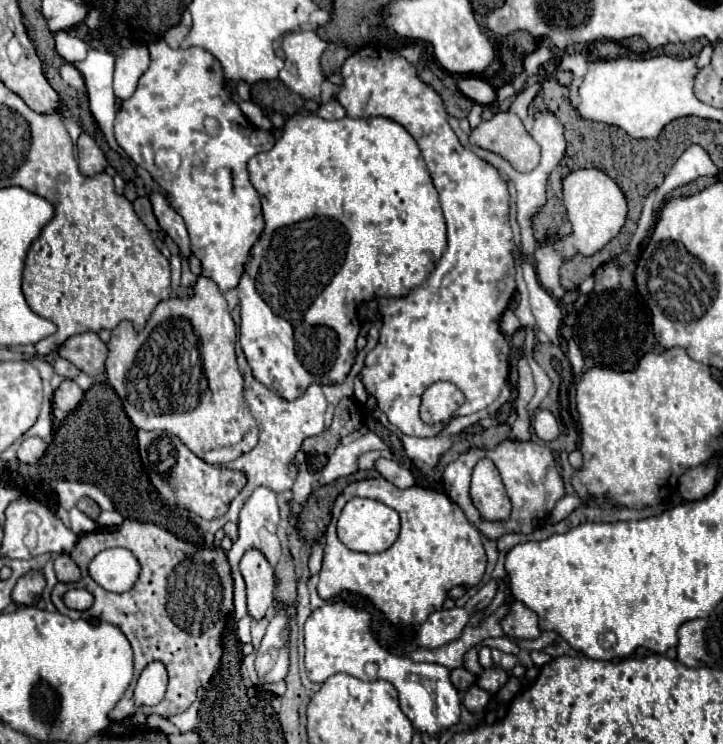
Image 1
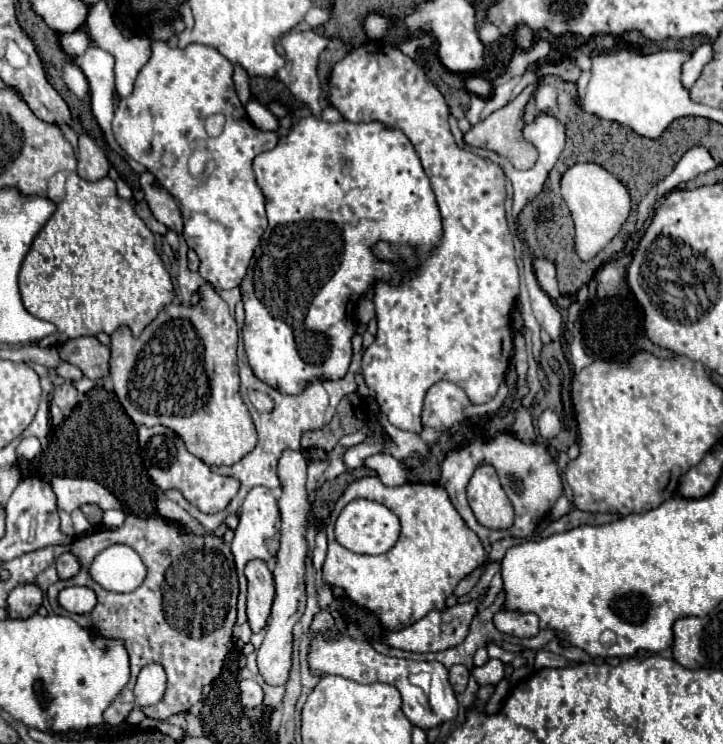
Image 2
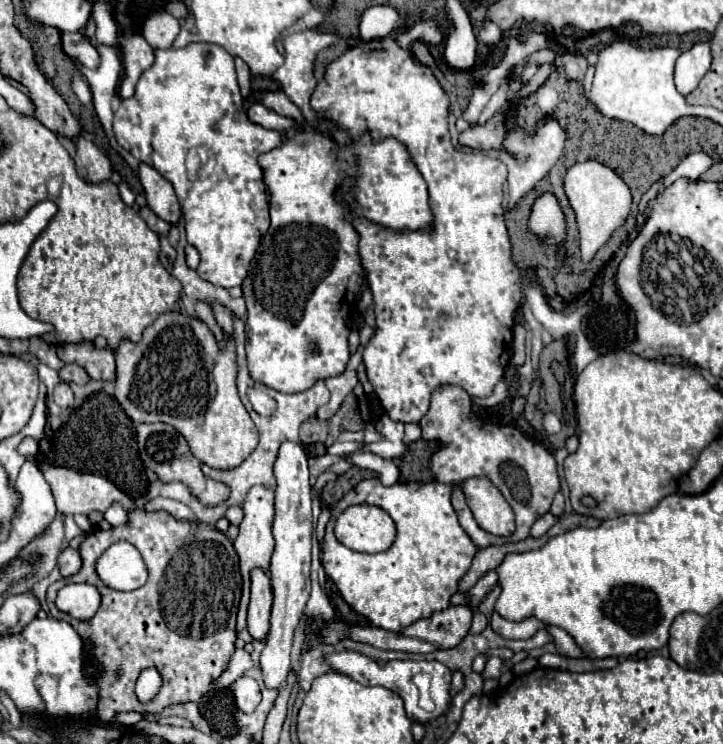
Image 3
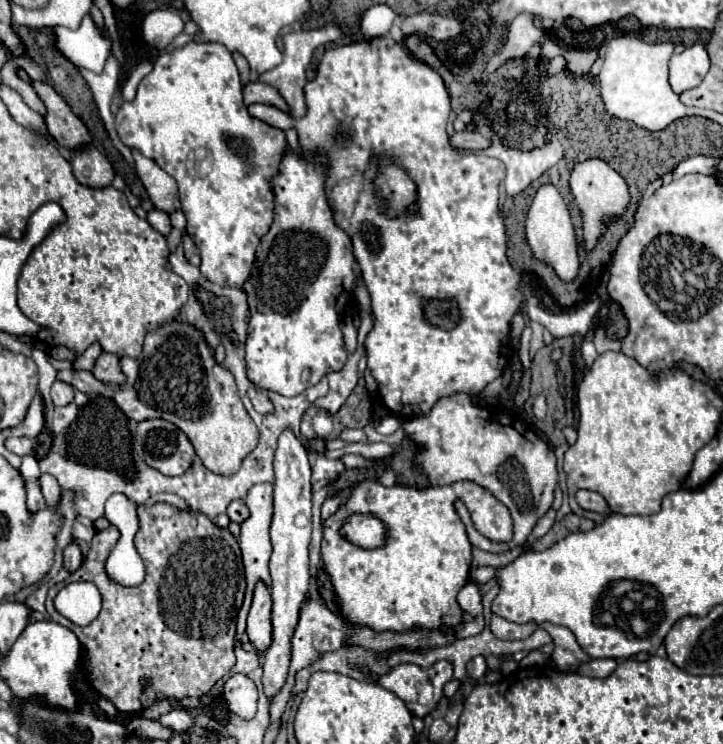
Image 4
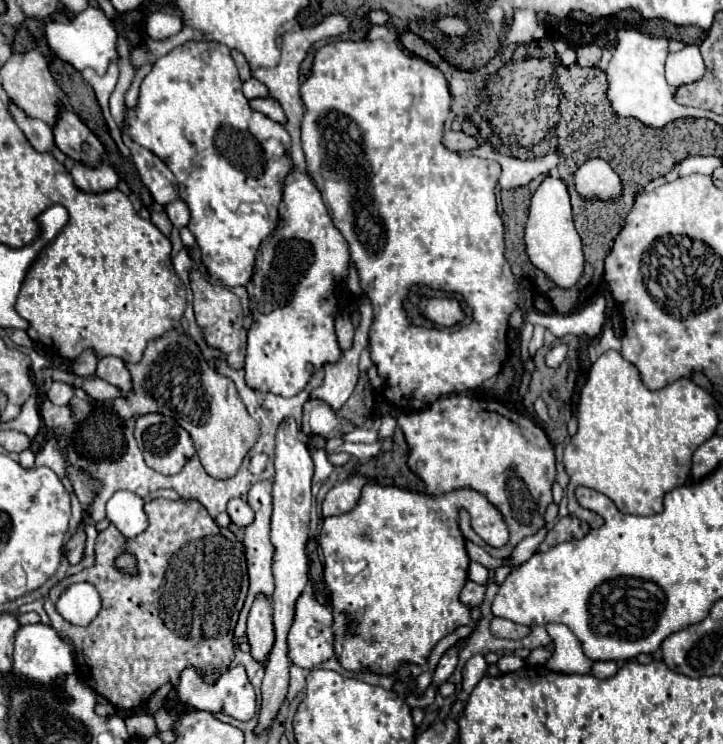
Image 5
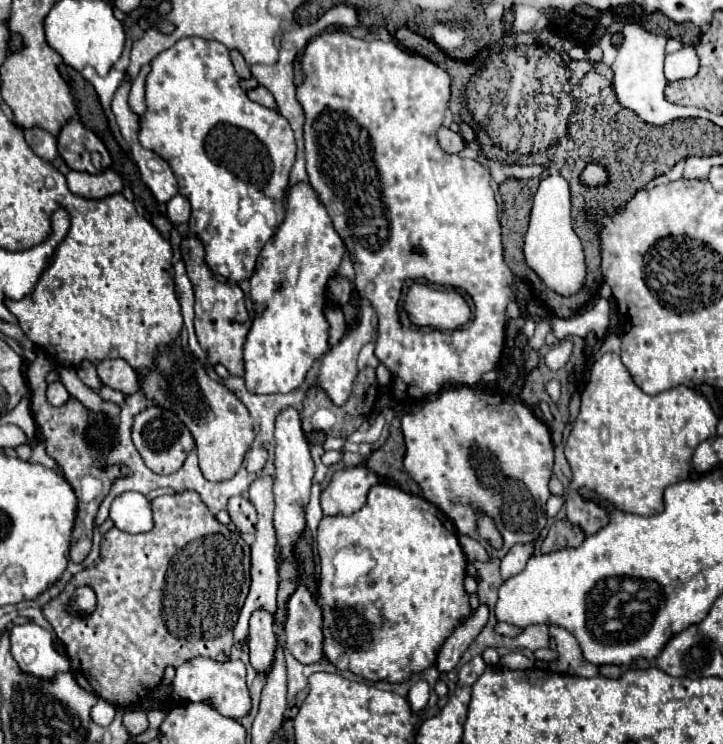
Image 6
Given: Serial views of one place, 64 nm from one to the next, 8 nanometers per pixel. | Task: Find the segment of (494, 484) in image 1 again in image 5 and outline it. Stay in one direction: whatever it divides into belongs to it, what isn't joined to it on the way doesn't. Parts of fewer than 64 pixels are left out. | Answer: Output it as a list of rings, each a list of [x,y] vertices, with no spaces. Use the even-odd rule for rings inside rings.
[[[366,484],[352,512],[324,518],[320,534],[324,586],[334,618],[334,656],[342,668],[396,674],[402,664],[422,666],[438,640],[470,624],[470,608],[460,602],[470,560],[458,528],[458,506],[470,512],[474,532],[494,548],[508,542],[508,530],[500,512],[482,494],[478,502],[460,504],[464,492],[474,490],[428,496]]]

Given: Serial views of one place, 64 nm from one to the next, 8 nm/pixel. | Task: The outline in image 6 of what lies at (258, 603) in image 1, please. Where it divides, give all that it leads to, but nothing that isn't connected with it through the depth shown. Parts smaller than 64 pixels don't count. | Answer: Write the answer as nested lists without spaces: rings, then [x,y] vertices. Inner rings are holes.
[[[264,610],[254,612],[250,618],[250,664],[258,674],[266,674],[268,668],[272,668],[272,660],[276,656],[276,636],[272,630],[272,622],[274,616]]]

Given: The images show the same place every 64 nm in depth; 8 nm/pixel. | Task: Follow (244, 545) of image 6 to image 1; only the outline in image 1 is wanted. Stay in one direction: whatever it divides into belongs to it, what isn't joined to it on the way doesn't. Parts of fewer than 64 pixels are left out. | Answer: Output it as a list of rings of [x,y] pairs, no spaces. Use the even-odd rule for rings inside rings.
[[[124,520],[118,530],[96,530],[90,534],[82,534],[70,556],[78,564],[82,578],[74,584],[58,582],[52,588],[50,598],[56,610],[80,620],[100,620],[116,624],[124,632],[124,636],[128,636],[128,642],[134,650],[134,680],[130,682],[120,702],[108,714],[110,722],[120,722],[138,710],[142,710],[144,714],[158,714],[162,718],[184,712],[196,700],[198,688],[206,686],[218,670],[222,658],[222,636],[228,618],[234,614],[234,580],[226,552],[220,546],[206,546],[182,540],[172,532],[156,526],[154,522]],[[114,546],[124,546],[132,550],[132,554],[142,564],[138,582],[130,592],[124,594],[106,592],[88,576],[90,560],[104,548]],[[68,586],[90,590],[94,594],[94,606],[84,612],[68,610],[60,600]],[[154,660],[162,662],[168,670],[170,682],[166,696],[156,706],[144,706],[136,710],[132,700],[136,678],[140,676],[142,668]]]

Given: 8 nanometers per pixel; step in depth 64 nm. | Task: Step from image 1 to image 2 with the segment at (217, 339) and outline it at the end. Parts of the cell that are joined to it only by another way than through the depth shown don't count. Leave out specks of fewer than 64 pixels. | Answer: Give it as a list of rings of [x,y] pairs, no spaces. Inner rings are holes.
[[[210,284],[202,286],[200,290],[200,296],[202,296],[202,302],[200,306],[176,306],[176,304],[170,304],[166,306],[146,328],[144,332],[134,338],[132,332],[128,328],[120,328],[112,334],[112,342],[110,342],[110,350],[112,350],[112,380],[114,380],[114,392],[120,400],[120,404],[124,406],[126,414],[132,418],[134,424],[144,424],[144,426],[156,426],[156,424],[162,424],[170,430],[174,430],[178,436],[182,436],[186,448],[190,454],[194,454],[196,458],[200,458],[204,464],[208,466],[232,466],[236,464],[236,460],[242,460],[248,452],[252,452],[252,448],[256,446],[256,428],[254,428],[254,422],[250,418],[250,412],[246,408],[246,404],[242,402],[240,398],[240,378],[238,378],[238,364],[236,364],[236,338],[238,338],[238,332],[236,332],[236,322],[234,318],[230,316],[230,310],[228,310],[228,304],[212,290]]]

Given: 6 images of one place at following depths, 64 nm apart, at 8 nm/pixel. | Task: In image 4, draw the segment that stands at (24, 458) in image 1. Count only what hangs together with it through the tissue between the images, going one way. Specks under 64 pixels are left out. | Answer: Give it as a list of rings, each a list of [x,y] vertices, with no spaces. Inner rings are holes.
[[[8,438],[6,442],[6,448],[18,456],[24,456],[24,454],[30,454],[32,452],[32,442],[28,438]]]

